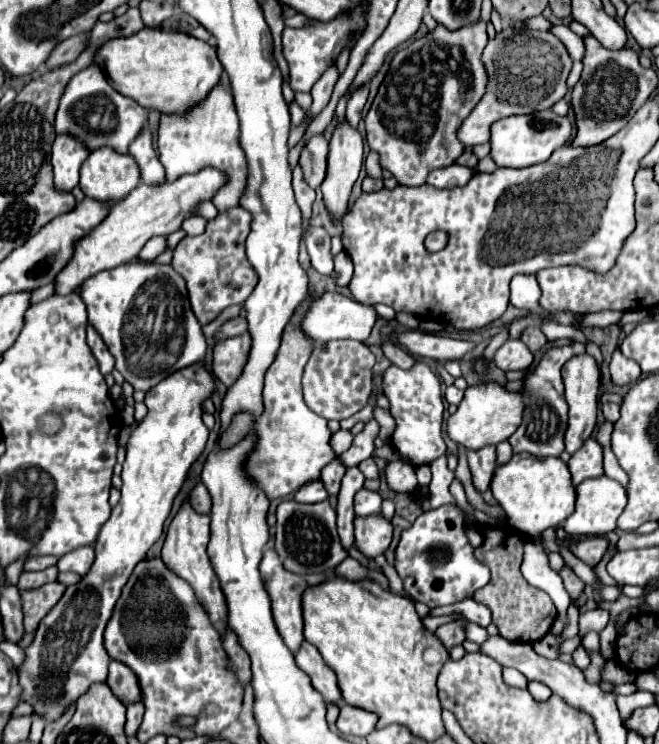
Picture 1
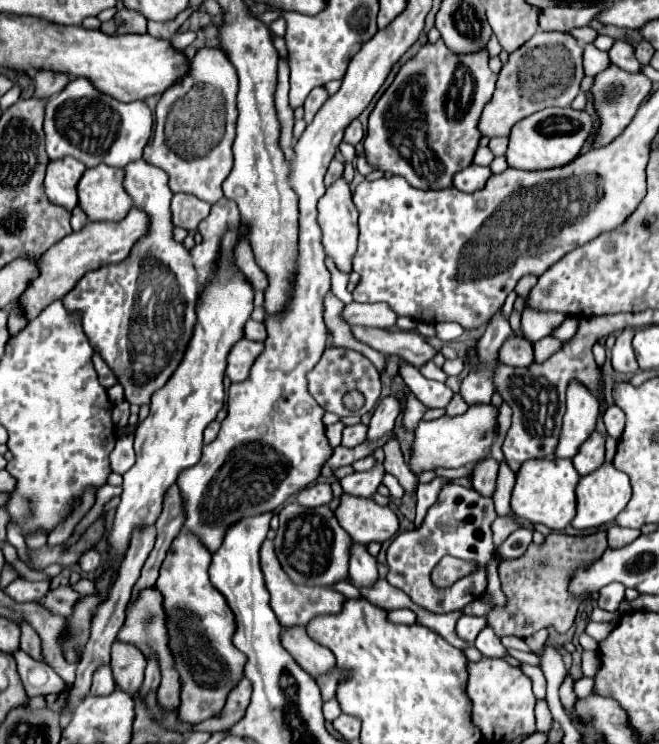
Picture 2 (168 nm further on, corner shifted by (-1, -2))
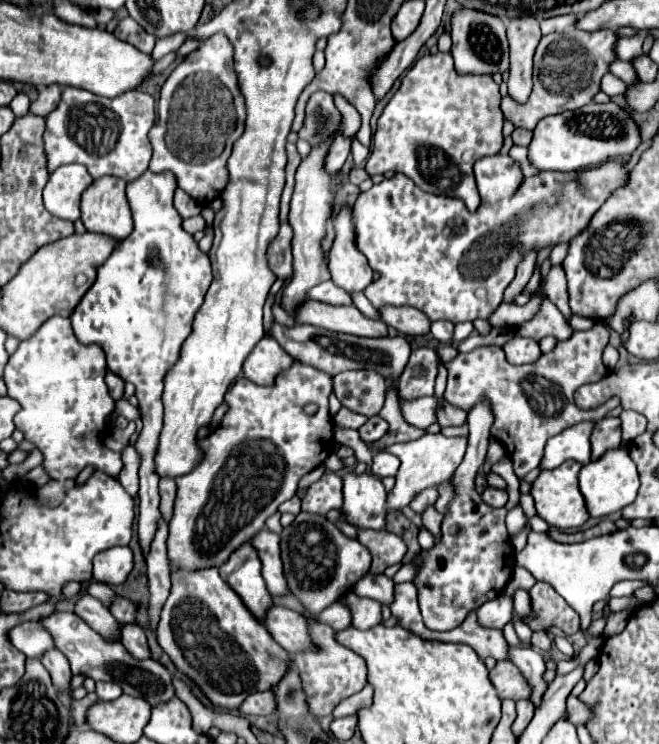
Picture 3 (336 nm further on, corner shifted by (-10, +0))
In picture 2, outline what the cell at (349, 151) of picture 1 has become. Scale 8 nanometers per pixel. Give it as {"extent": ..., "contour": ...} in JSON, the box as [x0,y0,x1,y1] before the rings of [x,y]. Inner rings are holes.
{"extent":[317,178,357,274],"contour":[[[339,178],[333,186],[327,188],[325,196],[319,200],[319,206],[317,206],[317,224],[321,226],[321,244],[323,244],[323,250],[325,250],[325,256],[333,260],[333,264],[337,266],[337,270],[345,272],[345,274],[351,274],[353,268],[351,268],[351,260],[353,260],[353,254],[357,250],[357,208],[351,200],[351,190],[349,190],[349,184]]]}

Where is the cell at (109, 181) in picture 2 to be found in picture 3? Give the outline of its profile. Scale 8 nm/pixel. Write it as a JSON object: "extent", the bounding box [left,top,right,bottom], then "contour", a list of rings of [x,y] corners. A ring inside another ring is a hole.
{"extent":[82,176,132,240],"contour":[[[102,176],[82,194],[82,222],[90,232],[102,232],[118,240],[132,232],[132,210],[126,200],[126,182],[118,176]]]}

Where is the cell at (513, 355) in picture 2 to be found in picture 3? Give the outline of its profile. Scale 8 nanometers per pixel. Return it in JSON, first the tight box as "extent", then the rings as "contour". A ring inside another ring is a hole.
{"extent":[504,336,542,364],"contour":[[[516,336],[510,342],[506,342],[504,352],[510,364],[530,364],[542,356],[540,344],[534,342],[532,338],[522,338],[522,336]]]}

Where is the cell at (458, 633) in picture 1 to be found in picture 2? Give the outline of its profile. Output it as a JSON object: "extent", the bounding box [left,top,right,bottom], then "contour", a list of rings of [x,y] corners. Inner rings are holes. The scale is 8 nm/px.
{"extent":[457,616,487,644],"contour":[[[461,616],[457,622],[457,636],[467,640],[469,644],[475,642],[477,634],[481,632],[481,628],[487,626],[487,618],[479,618],[479,616]]]}

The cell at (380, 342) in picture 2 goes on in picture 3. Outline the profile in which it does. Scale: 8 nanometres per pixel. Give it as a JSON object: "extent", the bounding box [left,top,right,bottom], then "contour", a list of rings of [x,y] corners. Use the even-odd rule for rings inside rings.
{"extent":[296,300,388,338],"contour":[[[308,300],[298,308],[296,322],[364,338],[388,336],[388,326],[382,320],[372,320],[354,306],[332,306],[316,300]]]}

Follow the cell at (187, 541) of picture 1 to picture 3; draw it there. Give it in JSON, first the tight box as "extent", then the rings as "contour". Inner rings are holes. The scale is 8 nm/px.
{"extent":[158,568,288,710],"contour":[[[218,568],[202,570],[176,570],[170,574],[172,592],[164,604],[160,624],[158,624],[158,644],[170,656],[178,672],[188,676],[202,694],[218,708],[236,710],[246,696],[262,690],[270,690],[282,672],[286,672],[288,652],[280,648],[270,632],[246,610],[240,596],[220,578]]]}

